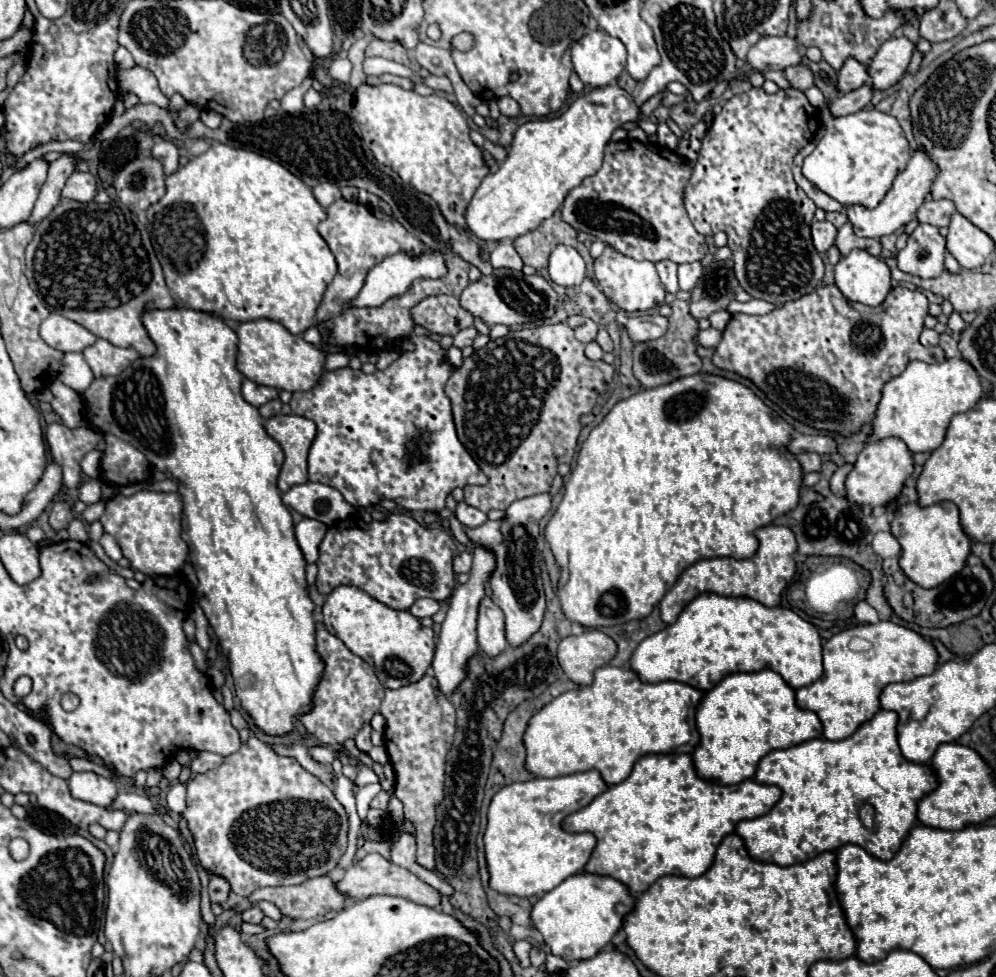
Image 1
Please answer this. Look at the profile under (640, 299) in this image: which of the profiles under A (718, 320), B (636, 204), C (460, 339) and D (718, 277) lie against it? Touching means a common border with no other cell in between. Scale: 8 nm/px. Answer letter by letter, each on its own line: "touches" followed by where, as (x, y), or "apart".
A: apart
B: touches (629, 256)
C: apart
D: apart

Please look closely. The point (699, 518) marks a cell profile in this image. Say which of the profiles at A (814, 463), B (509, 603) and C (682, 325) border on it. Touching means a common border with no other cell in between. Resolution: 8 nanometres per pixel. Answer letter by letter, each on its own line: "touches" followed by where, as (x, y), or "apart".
A: touches (800, 464)
B: touches (543, 535)
C: touches (672, 381)

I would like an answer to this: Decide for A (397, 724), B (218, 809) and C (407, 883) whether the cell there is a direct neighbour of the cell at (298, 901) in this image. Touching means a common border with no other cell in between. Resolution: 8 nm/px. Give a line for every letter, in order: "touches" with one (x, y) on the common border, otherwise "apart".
A: apart
B: touches (282, 885)
C: touches (341, 892)

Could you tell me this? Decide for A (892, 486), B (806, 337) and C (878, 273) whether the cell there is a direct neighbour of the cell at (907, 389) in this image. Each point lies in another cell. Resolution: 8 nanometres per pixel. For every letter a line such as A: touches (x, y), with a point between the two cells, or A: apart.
A: touches (894, 437)
B: touches (898, 375)
C: apart

